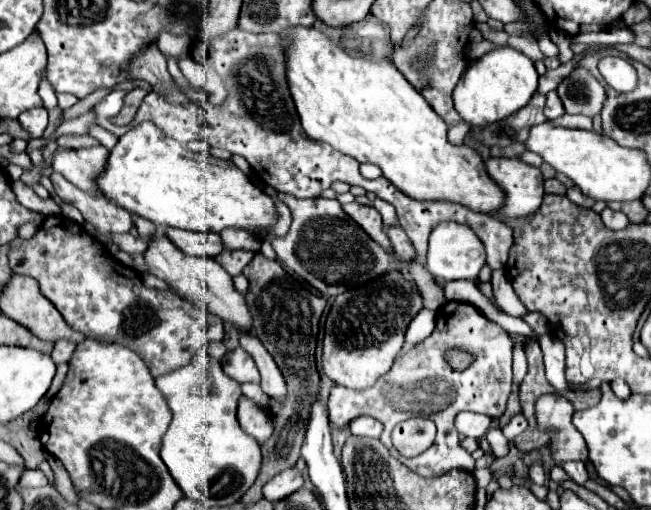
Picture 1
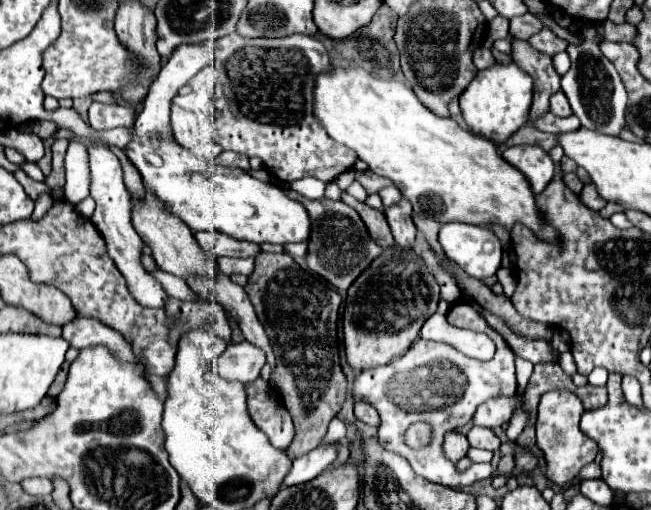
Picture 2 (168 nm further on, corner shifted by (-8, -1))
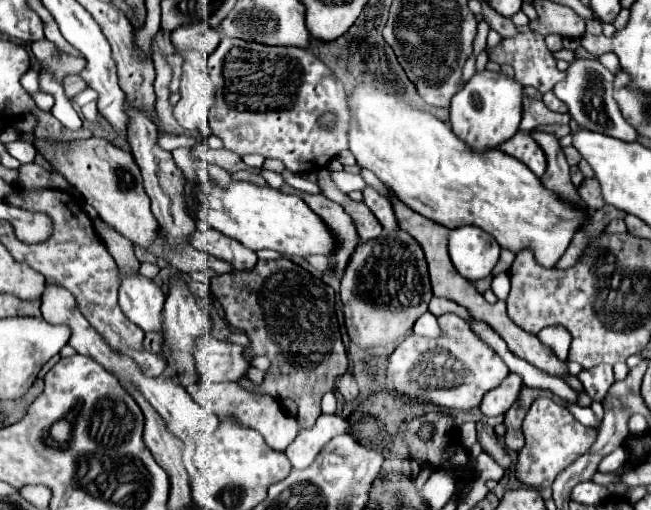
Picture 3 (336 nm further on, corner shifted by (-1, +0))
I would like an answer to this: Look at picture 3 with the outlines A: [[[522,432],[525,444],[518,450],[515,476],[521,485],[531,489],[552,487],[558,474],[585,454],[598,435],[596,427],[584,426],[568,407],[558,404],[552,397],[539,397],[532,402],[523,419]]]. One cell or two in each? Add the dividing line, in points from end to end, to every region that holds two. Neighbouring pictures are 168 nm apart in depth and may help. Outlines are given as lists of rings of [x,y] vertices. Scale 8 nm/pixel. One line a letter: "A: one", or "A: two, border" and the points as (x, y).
A: one

